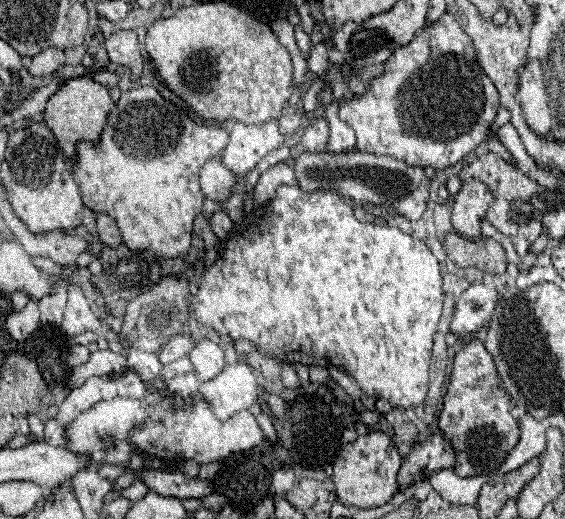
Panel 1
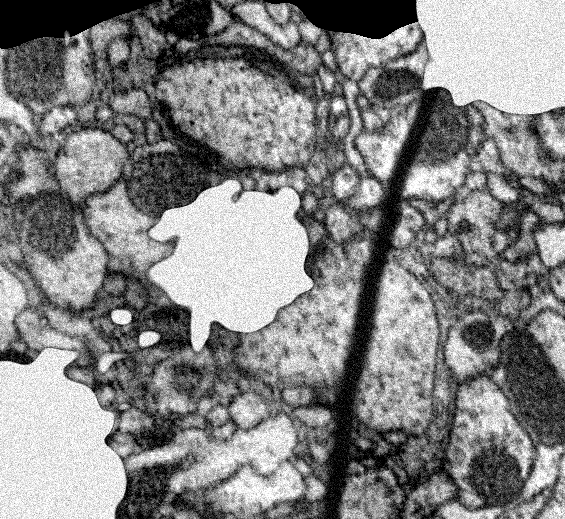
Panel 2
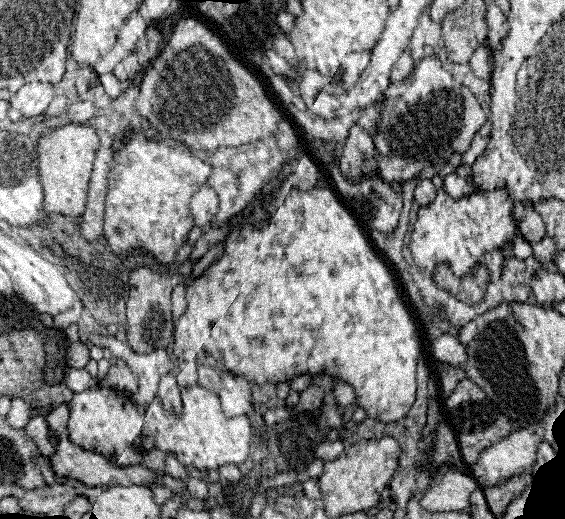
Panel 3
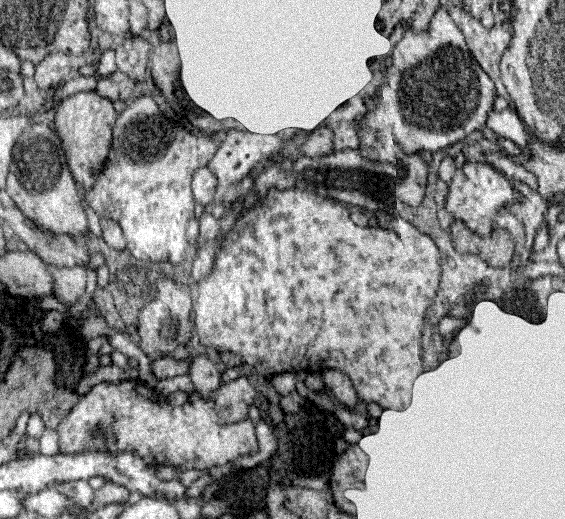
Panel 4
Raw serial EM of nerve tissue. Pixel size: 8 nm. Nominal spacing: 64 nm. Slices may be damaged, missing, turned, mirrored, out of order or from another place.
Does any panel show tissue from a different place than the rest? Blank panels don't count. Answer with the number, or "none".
none

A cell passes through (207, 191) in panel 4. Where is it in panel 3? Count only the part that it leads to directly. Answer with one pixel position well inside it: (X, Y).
(204, 206)

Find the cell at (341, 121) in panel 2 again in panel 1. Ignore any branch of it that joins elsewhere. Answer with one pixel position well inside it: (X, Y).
(311, 99)

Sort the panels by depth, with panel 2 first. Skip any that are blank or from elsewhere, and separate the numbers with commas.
2, 1, 4, 3

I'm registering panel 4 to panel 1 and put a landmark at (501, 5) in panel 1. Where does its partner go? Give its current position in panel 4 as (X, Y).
(493, 0)

